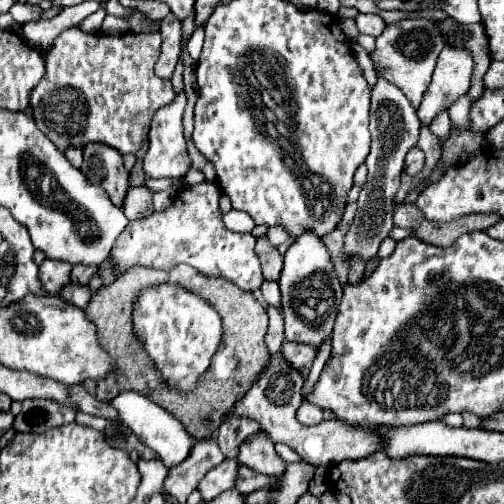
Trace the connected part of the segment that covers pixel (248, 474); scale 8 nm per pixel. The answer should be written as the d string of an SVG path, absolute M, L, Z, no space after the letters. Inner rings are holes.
M239 467L239 477L237 477L237 491L247 495L251 491L257 491L257 489L263 489L263 487L269 487L273 483L273 479L269 475L263 475L263 473L255 473L253 469L249 467Z

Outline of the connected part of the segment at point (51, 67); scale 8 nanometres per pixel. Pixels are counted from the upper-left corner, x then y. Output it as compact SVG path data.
M69 27L61 31L43 53L45 75L43 75L43 81L39 81L39 85L31 91L31 97L29 97L29 105L33 109L33 119L37 127L61 151L67 151L69 147L83 149L87 145L87 139L95 139L97 143L115 147L123 155L137 153L141 141L147 135L153 113L175 99L171 81L159 79L153 73L155 61L159 59L159 49L161 49L159 33L155 35L135 35L135 33L105 35L101 31L87 33L79 27Z

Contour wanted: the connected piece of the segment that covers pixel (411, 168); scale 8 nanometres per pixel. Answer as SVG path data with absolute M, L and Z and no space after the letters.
M413 147L413 149L407 153L407 157L405 157L405 173L411 175L411 177L415 177L415 175L421 171L423 161L425 161L423 151L421 151L419 147Z

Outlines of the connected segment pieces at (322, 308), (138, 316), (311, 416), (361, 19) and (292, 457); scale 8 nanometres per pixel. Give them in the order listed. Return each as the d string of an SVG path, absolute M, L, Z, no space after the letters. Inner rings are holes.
M307 231L301 233L285 253L283 271L279 277L281 289L281 315L285 319L285 339L297 343L309 343L319 349L321 341L331 333L339 301L343 295L343 285L337 279L333 259L321 237Z
M159 285L143 291L133 313L135 333L145 343L149 359L163 373L169 385L181 393L189 393L199 375L207 371L211 357L221 341L221 319L207 301L183 287Z
M303 401L303 405L301 405L299 411L297 411L297 419L299 419L299 423L303 423L303 425L319 425L319 423L325 419L325 413L323 413L319 407L309 405L307 401Z
M357 15L355 19L357 23L357 29L365 35L373 35L373 37L379 37L379 33L383 33L385 29L385 21L379 17L379 15Z
M275 443L275 451L279 453L279 457L281 457L285 463L295 463L295 461L301 461L301 459L299 459L299 455L297 455L293 449L289 449L287 445Z

